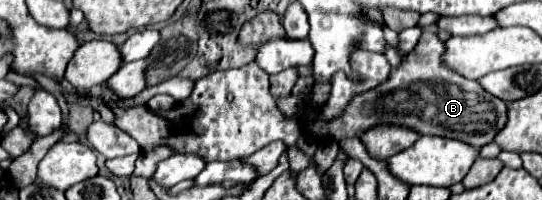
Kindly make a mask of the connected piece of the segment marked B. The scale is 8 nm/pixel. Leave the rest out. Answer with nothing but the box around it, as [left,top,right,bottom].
[313,24,507,149]

